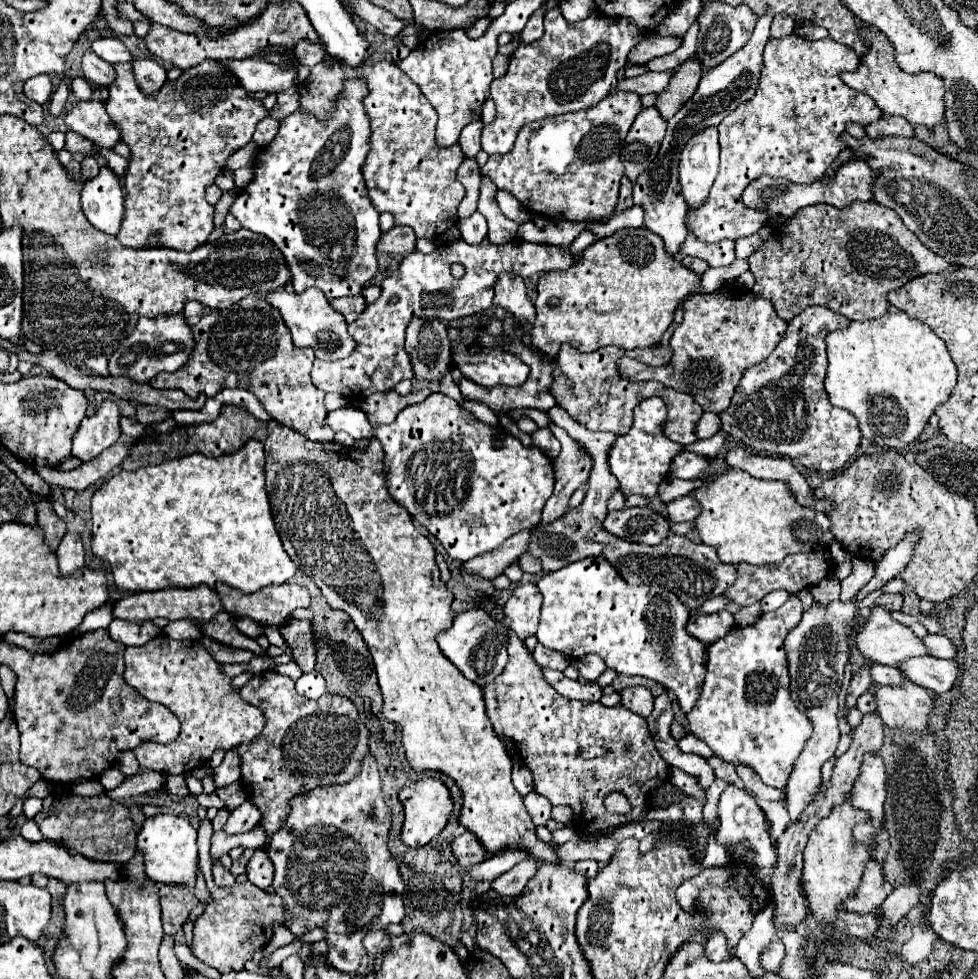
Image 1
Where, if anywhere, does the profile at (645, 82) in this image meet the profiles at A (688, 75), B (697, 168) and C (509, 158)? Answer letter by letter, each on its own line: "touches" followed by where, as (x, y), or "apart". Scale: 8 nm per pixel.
A: touches (666, 83)
B: apart
C: touches (628, 91)

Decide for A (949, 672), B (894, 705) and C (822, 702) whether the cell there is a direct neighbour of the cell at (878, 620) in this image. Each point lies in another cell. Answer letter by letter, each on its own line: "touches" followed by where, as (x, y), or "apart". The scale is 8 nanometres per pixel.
A: touches (911, 657)
B: apart
C: touches (854, 632)

